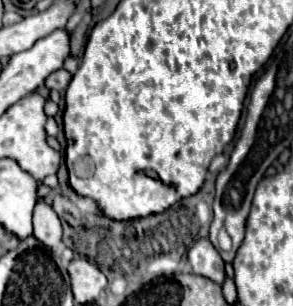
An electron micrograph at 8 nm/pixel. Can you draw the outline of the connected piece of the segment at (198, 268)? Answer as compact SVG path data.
M200 238L190 250L188 250L188 262L194 270L194 274L214 280L216 284L224 284L224 260L218 256L218 250L210 244L208 238Z

